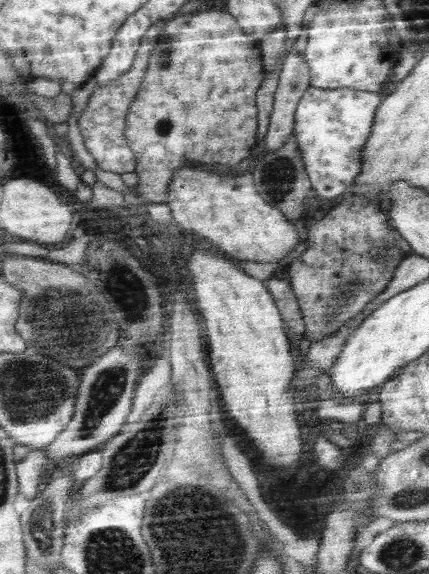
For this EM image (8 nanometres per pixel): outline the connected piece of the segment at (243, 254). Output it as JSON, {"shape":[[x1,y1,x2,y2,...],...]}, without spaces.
{"shape":[[180,168,168,184,173,224,209,239,215,249,237,261,280,262,302,240,292,221,259,195,251,170,239,176,220,176,194,168]]}

